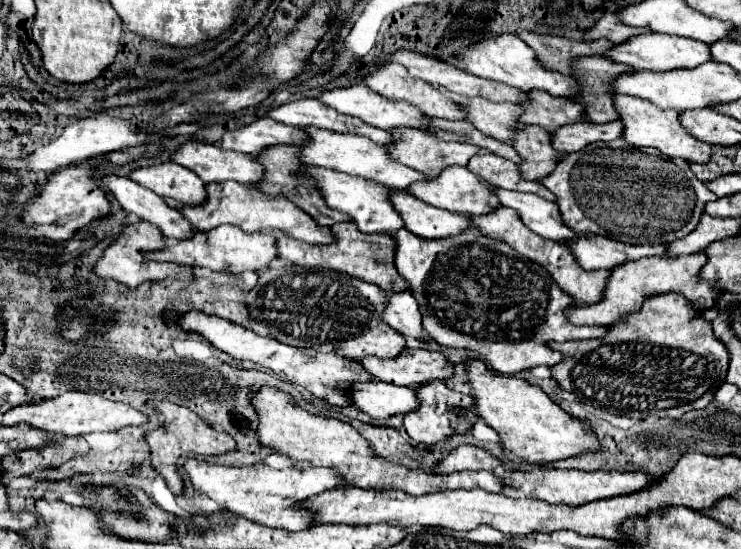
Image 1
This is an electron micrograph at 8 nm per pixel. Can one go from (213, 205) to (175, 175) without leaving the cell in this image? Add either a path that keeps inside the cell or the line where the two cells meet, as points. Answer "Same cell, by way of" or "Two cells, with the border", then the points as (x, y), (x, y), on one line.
Two cells, with the border (163, 197), (170, 197), (174, 200), (178, 200), (178, 202), (183, 202), (187, 205), (200, 205), (203, 204), (204, 200), (207, 198), (205, 185)

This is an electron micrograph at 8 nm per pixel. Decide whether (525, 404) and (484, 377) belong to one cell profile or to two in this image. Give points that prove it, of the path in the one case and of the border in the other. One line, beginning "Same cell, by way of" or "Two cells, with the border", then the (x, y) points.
Same cell, by way of (501, 394)

